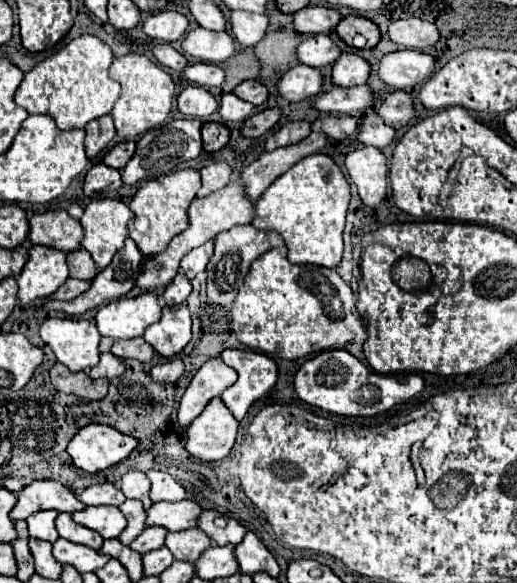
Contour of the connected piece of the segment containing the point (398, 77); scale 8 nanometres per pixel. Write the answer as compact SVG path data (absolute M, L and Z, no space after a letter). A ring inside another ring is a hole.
M394 51L380 59L378 79L390 89L414 89L434 73L434 57L422 51Z

